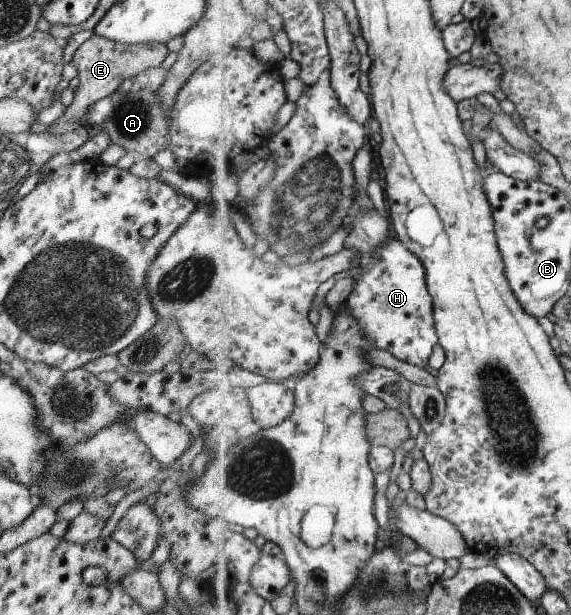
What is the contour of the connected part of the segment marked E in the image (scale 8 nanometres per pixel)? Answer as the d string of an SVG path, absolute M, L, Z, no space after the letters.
M95 34L88 37L72 56L72 62L77 70L77 78L80 82L79 87L74 92L72 103L64 110L62 117L48 125L47 132L52 135L62 135L71 132L75 127L81 126L80 118L85 115L89 104L103 97L108 97L122 84L125 78L159 67L168 54L167 49L166 45L156 42L126 45Z

